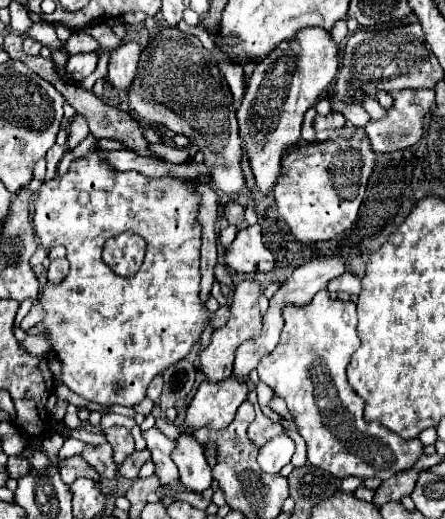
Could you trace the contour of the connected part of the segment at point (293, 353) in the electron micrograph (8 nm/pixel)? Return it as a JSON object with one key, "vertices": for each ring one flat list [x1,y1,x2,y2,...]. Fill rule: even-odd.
{"vertices":[[320,290,314,300,302,308,294,310,292,306,286,306,284,310,284,330,280,344,262,356,258,364,258,374,260,380,266,382,278,396,282,396,288,404,290,410,290,420,296,424,300,436,306,440,308,446,308,462,316,468,328,470,336,478,348,478,348,476,358,476,358,478,390,478,386,468,392,468,394,474,408,470,410,466,416,464,420,458,424,446,418,438,412,440,402,440,398,434,392,430,384,428,378,422,366,422,364,420,364,400,350,388,346,380,346,366,352,358,352,354,360,346,360,338,356,334,358,326,358,316,356,316,356,304,350,300,332,300,328,290]]}

